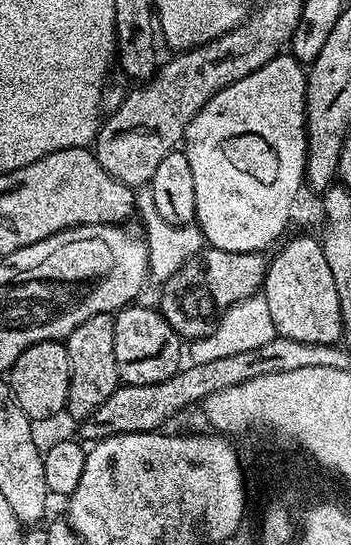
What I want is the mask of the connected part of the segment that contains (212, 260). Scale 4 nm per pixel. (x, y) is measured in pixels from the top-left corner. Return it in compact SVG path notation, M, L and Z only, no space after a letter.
M214 248L202 251L201 256L196 256L187 261L179 271L169 279L169 287L163 294L163 306L161 313L165 321L171 325L179 337L183 340L204 338L215 330L217 319L224 310L235 306L247 298L256 297L260 293L263 277L267 274L268 259L262 253L250 254L249 252L225 252Z

